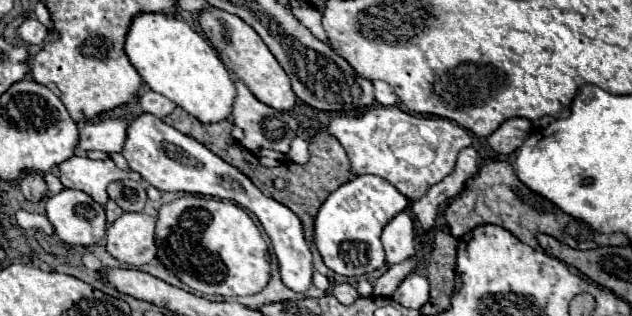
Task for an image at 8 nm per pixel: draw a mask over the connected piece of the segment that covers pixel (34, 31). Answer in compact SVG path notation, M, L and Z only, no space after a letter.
M26 18L20 26L18 26L18 36L24 44L42 44L48 38L48 28L36 20L36 18Z

